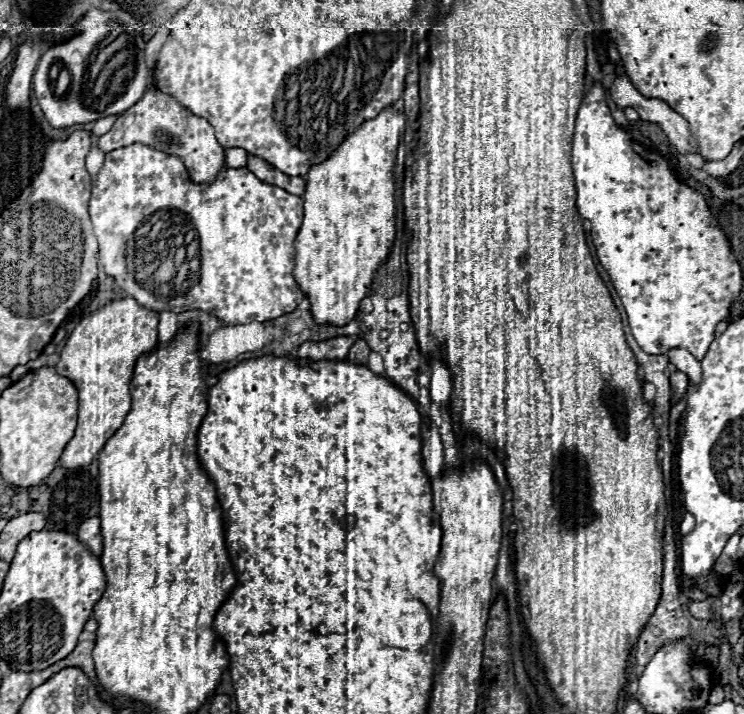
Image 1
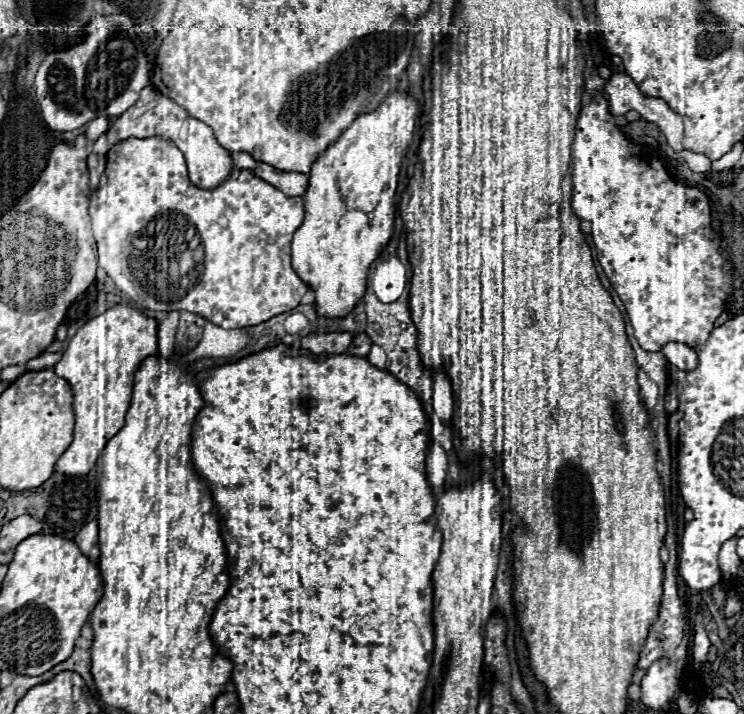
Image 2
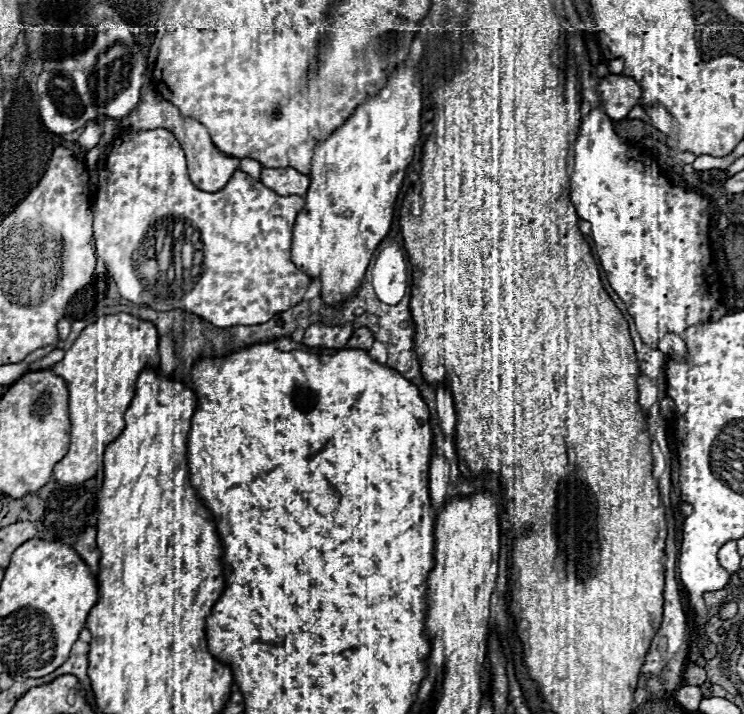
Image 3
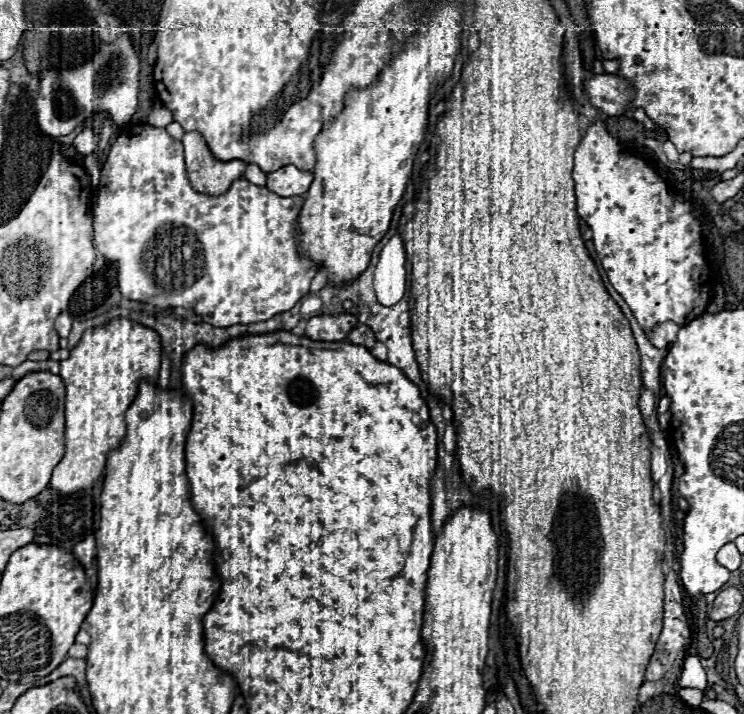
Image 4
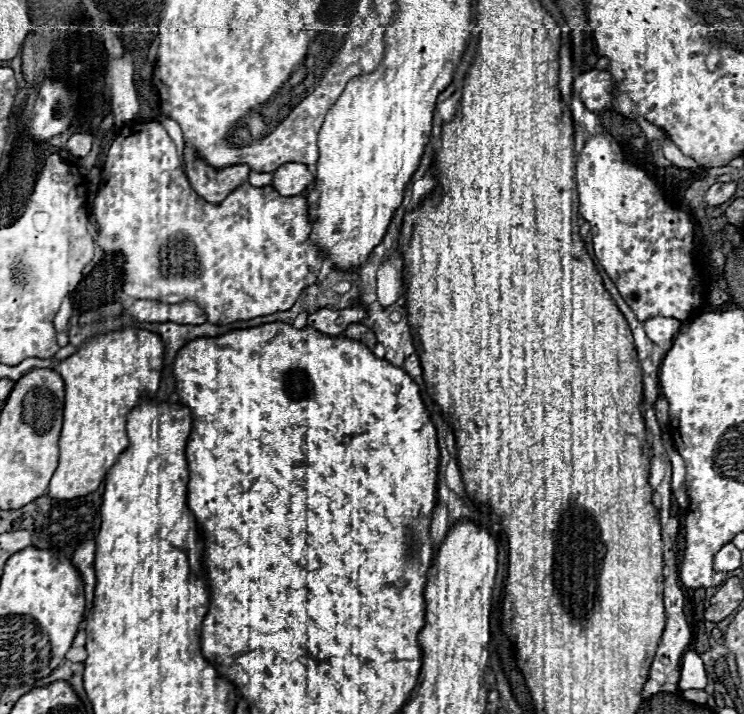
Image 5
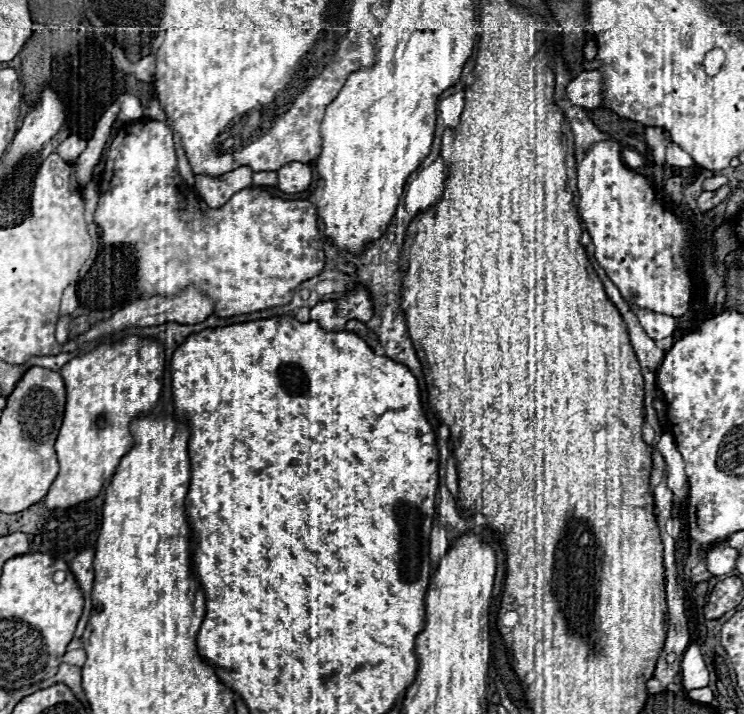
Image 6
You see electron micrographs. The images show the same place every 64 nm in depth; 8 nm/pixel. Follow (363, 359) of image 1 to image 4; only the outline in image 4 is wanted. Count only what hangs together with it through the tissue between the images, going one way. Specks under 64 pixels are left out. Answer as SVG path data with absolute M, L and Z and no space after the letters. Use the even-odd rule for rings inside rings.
M358 326L354 328L348 338L346 338L350 344L358 344L358 346L366 346L366 348L372 348L376 344L376 336L374 332L368 328L368 326Z

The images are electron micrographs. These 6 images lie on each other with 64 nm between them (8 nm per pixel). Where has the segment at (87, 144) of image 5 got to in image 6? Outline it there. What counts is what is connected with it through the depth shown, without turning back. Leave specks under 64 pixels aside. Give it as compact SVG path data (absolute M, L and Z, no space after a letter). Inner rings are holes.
M72 134L72 136L68 136L68 138L56 148L56 152L58 152L66 162L74 162L74 160L86 150L86 144L88 144L88 142L86 142L84 138Z

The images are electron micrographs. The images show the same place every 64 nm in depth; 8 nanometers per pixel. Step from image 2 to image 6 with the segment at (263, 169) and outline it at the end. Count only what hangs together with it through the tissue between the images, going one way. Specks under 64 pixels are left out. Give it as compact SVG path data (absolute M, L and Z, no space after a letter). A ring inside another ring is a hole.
M290 162L278 170L278 188L282 192L304 192L312 184L312 170L308 164Z

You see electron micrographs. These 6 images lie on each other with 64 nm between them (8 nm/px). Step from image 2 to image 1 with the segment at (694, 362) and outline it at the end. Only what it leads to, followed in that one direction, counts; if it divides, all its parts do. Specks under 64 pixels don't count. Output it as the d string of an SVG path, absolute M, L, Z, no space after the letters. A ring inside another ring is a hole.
M672 348L672 350L668 352L668 358L670 358L670 362L672 362L678 370L682 370L682 372L688 374L690 384L700 384L700 380L702 380L700 362L698 362L688 350L684 350L684 348Z

